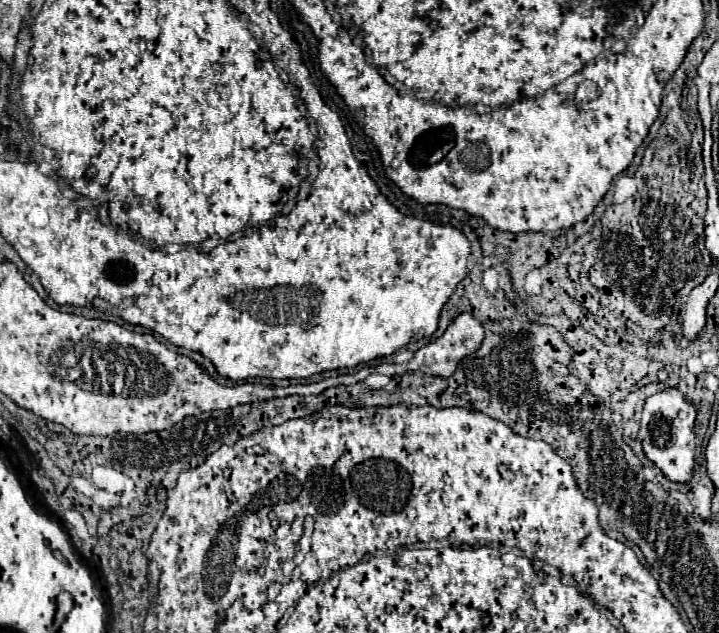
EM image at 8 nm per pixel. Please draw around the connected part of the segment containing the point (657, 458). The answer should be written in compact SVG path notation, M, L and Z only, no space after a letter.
M668 388L660 394L654 394L644 404L640 420L640 440L644 454L672 482L686 484L692 480L694 450L696 450L694 420L696 420L696 408L688 404L688 400L676 388Z

